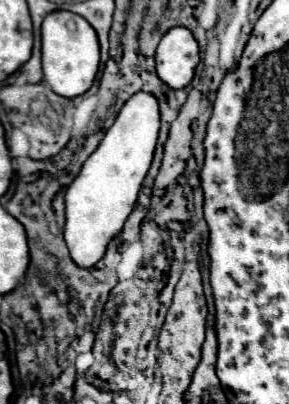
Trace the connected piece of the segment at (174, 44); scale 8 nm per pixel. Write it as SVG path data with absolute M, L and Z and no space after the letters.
M177 26L171 28L159 42L155 64L157 76L171 88L185 88L199 62L199 46L191 30Z

